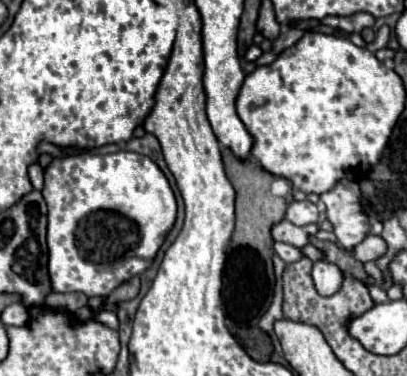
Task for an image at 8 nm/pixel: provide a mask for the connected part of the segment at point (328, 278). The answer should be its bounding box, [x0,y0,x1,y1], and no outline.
[313,259,343,295]

